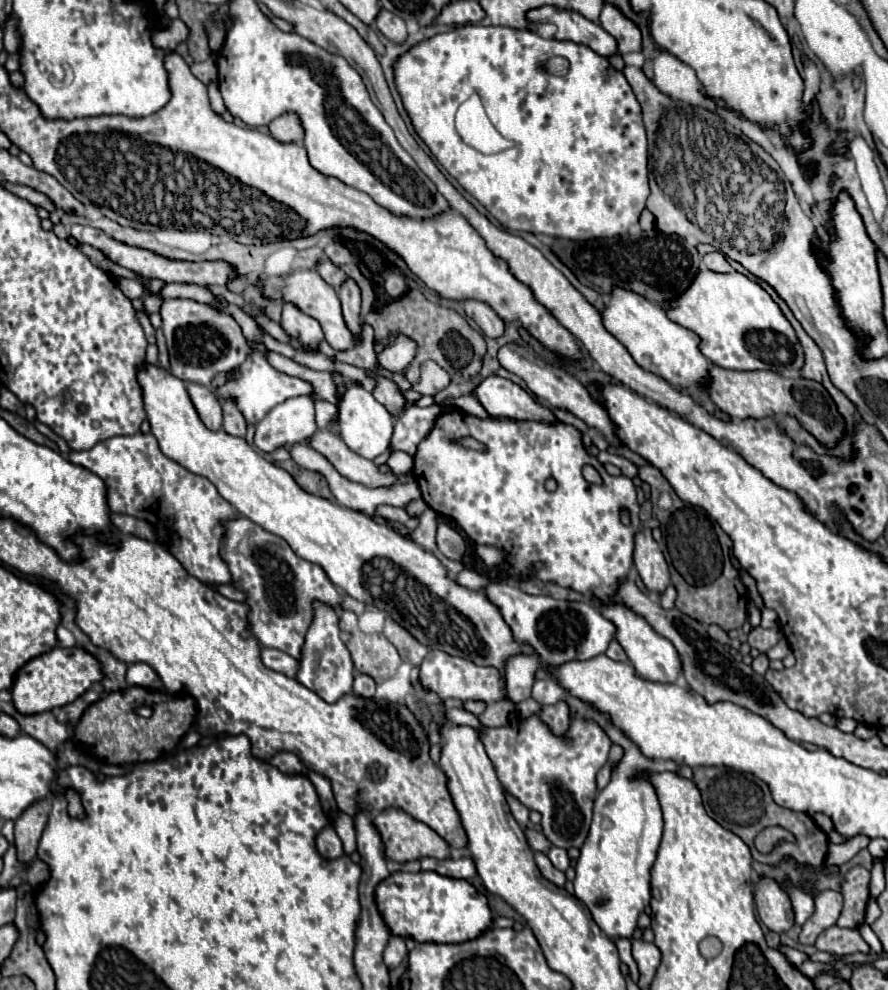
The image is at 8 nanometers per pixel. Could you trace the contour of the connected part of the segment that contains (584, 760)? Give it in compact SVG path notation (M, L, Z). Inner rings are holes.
M539 716L513 720L505 728L487 728L487 732L479 734L505 790L529 810L541 812L541 826L547 840L559 848L581 848L591 824L595 774L607 762L611 748L607 734L591 720L573 718L569 728L573 742L561 742L561 738L549 734L549 728Z

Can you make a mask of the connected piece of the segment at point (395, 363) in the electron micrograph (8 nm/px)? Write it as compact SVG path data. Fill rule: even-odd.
M397 336L393 342L387 342L387 348L377 358L381 366L403 374L405 366L413 360L413 356L415 356L415 342L405 336Z

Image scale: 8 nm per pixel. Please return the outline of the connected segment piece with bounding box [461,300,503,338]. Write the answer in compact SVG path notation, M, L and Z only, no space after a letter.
M463 300L463 310L469 318L477 322L477 326L483 330L483 334L497 338L503 334L503 320L495 314L495 310L481 300Z

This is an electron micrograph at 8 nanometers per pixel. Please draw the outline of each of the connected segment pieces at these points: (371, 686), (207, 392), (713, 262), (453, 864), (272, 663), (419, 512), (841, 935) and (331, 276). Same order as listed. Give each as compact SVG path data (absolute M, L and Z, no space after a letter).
M357 674L355 684L353 684L353 694L357 694L359 698L373 698L375 686L377 684L373 682L373 678L369 678L365 674Z
M187 382L187 392L195 404L195 410L201 418L201 422L209 430L219 430L221 428L221 402L213 394L211 388Z
M709 252L709 254L705 254L705 256L703 256L703 264L705 264L709 270L713 270L713 272L729 272L729 270L733 270L733 268L729 266L727 258L725 258L721 252Z
M465 854L459 860L439 860L439 858L419 858L421 870L433 870L441 876L451 876L451 878L463 878L463 880L473 880L475 878L475 864L469 854Z
M263 648L261 650L261 660L267 668L275 670L275 672L281 672L289 678L295 678L297 676L297 660L291 658L289 654L281 652L281 650L273 650L273 648Z
M423 498L411 500L411 502L405 506L405 512L407 512L411 518L421 518L425 510L427 510L427 504L423 502Z
M831 926L817 936L815 948L829 954L851 954L859 950L867 950L867 942L861 938L859 930L843 930L839 926Z
M323 258L323 260L315 266L315 270L317 270L317 272L321 274L321 278L323 278L327 284L331 284L333 288L341 286L341 282L345 282L345 278L347 278L347 274L345 274L339 266L331 264L329 258Z

